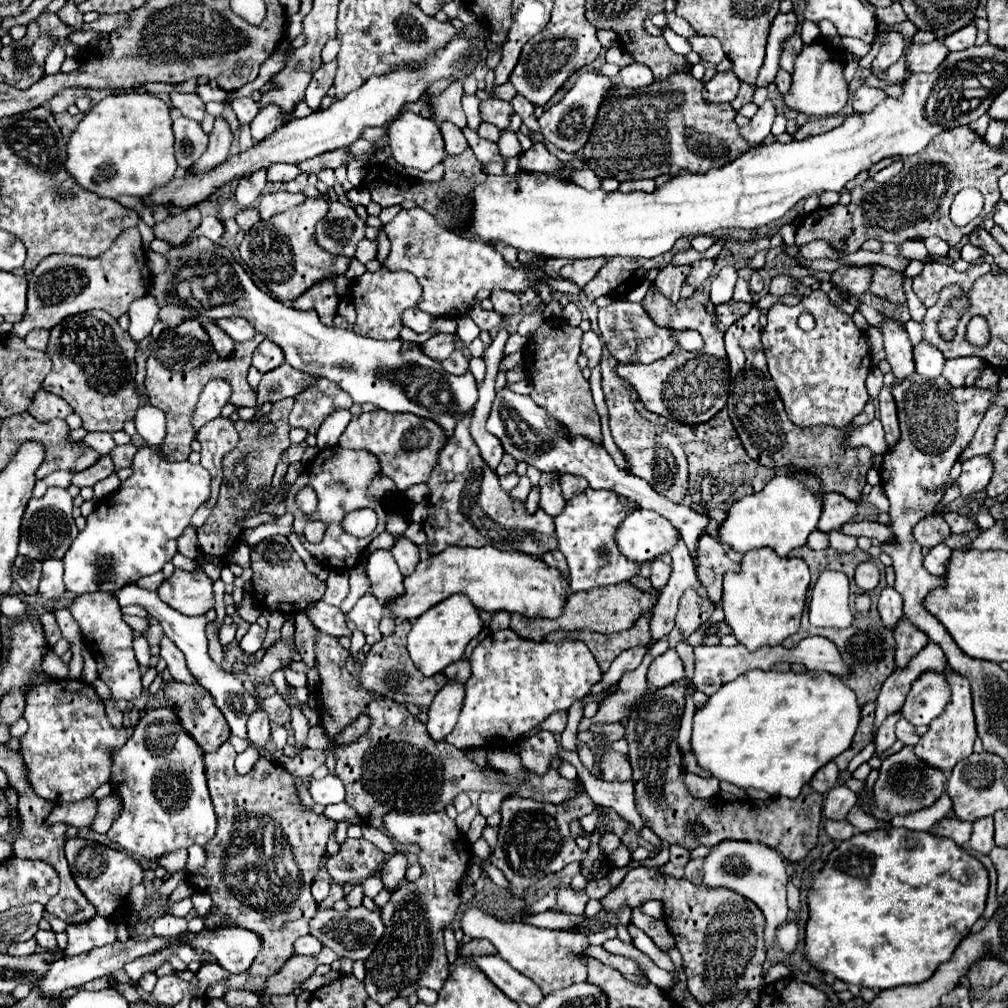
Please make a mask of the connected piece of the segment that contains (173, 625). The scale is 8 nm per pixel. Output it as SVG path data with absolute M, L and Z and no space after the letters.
M125 584L125 588L119 588L115 592L117 600L121 606L131 606L131 604L137 604L141 608L145 608L155 620L159 620L159 624L163 626L165 630L165 636L169 640L175 642L175 646L185 654L187 658L187 666L191 670L191 674L199 680L199 686L203 686L205 690L211 692L211 696L215 698L219 710L223 712L223 716L227 718L229 722L229 728L231 728L231 734L239 736L239 738L247 738L247 728L245 728L245 722L247 722L247 716L255 710L257 706L257 698L253 696L247 696L245 694L245 688L241 684L241 680L235 678L233 672L227 672L223 670L221 666L217 666L209 654L207 654L207 636L205 636L205 626L207 626L207 616L185 616L173 608L169 608L165 602L161 602L161 598L151 592L151 590L145 590L137 584Z

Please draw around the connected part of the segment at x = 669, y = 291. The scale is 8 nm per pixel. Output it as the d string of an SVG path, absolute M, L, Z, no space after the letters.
M667 264L667 266L659 272L659 276L655 278L653 288L655 288L659 294L663 294L665 298L669 298L671 302L677 302L687 272L689 272L689 266L671 266L671 264Z

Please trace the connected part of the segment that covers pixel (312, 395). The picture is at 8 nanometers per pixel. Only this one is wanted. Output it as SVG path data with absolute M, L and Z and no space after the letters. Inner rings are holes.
M317 376L317 384L313 384L313 388L307 388L305 392L301 392L301 396L295 396L289 424L305 428L309 434L317 434L319 426L331 412L349 408L351 404L353 402L349 400L349 394L339 388L339 384L325 382L325 378Z

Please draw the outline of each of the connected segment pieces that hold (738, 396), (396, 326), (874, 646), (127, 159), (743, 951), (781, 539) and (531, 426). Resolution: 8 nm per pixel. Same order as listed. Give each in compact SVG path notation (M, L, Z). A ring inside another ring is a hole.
M752 307L749 313L739 318L733 326L725 330L725 350L731 366L731 392L729 392L729 418L747 450L747 454L759 464L767 468L777 466L797 466L813 476L817 476L821 484L821 492L839 492L849 500L857 500L866 484L867 470L871 468L869 458L873 452L869 448L849 448L845 444L847 432L851 428L863 426L875 418L873 400L869 400L861 414L853 418L845 428L797 428L781 404L781 396L769 376L765 354L761 348L761 313Z
M379 268L377 272L365 272L351 286L351 302L357 312L357 322L353 326L353 332L377 340L399 338L399 332L403 328L401 314L407 308L415 308L419 298L421 298L421 286L417 278L411 276L409 272L389 272L385 268Z
M881 570L881 586L869 592L871 598L873 598L873 608L871 608L871 612L869 612L867 616L855 618L849 628L813 628L811 624L807 624L807 620L803 620L803 622L805 622L805 624L803 624L803 630L783 642L783 646L793 648L793 646L797 644L797 640L803 638L803 636L819 634L819 636L829 638L829 640L839 648L839 652L841 652L841 656L843 656L843 660L845 660L845 666L851 670L849 674L839 676L839 678L843 680L843 684L847 684L847 686L855 692L855 696L857 696L857 700L859 700L861 706L867 704L867 702L873 702L873 700L877 698L877 694L879 694L879 690L881 690L881 684L883 684L883 682L893 674L893 670L895 670L895 660L893 660L893 658L895 658L895 640L893 640L893 632L881 624L881 618L879 618L879 614L877 614L877 610L875 610L877 594L881 592L881 588L883 588L883 584L885 584L883 572L885 572L885 570Z
M146 92L111 94L109 98L103 98L99 104L91 106L91 110L81 118L79 126L71 134L67 142L65 168L81 188L111 200L119 196L145 198L153 190L165 186L173 180L177 170L177 162L173 156L173 130L167 104L159 96Z
M633 868L625 874L605 898L601 906L605 912L617 912L621 908L635 908L649 900L663 902L663 920L677 940L677 950L683 956L683 968L687 974L687 988L699 1004L717 1004L731 1000L741 992L761 988L763 980L763 912L737 892L725 888L703 888L689 880L675 880L659 876L655 868Z
M775 476L761 492L745 496L731 504L725 522L719 526L719 542L735 552L749 552L755 548L773 548L777 556L787 556L793 548L807 542L821 516L821 498L811 494L799 480L789 476Z
M501 388L497 390L497 396L493 400L491 406L491 414L487 420L487 430L491 434L495 434L501 444L503 450L507 454L511 454L515 460L523 460L535 468L539 468L541 472L553 472L553 474L577 474L589 480L591 488L605 488L615 492L617 496L629 498L633 502L639 504L639 508L645 510L653 510L661 516L667 516L667 520L681 532L681 536L685 538L685 544L691 552L691 556L695 556L695 546L697 546L697 538L705 532L705 526L709 522L707 514L699 514L689 506L683 504L675 504L669 502L667 498L663 498L661 494L657 494L645 480L633 476L627 470L617 468L617 464L613 462L613 458L609 456L609 452L605 448L593 446L591 440L587 438L571 438L567 432L561 430L561 426L547 416L547 412L543 408L539 408L529 396L523 394L515 394L509 388Z

